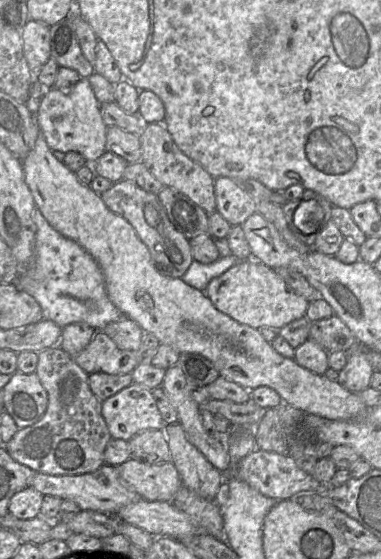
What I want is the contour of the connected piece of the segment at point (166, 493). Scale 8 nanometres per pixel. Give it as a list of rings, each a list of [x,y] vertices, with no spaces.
[[[128,459],[117,470],[122,481],[147,501],[171,502],[183,486],[172,462],[148,464]]]

